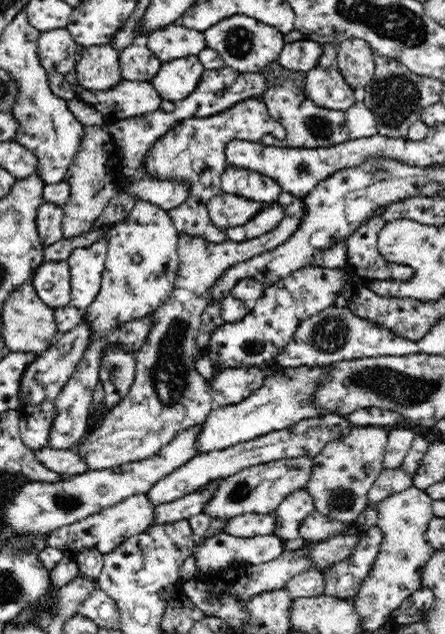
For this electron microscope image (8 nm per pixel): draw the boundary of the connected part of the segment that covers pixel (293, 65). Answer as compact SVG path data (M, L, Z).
M293 41L284 43L283 53L276 62L285 70L307 73L319 67L321 54L323 54L321 44L315 41Z

